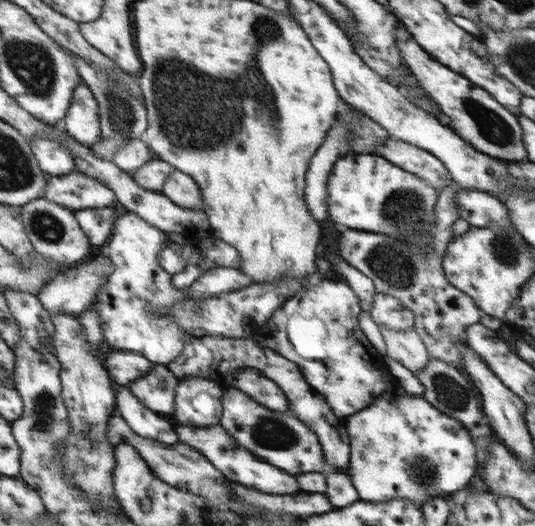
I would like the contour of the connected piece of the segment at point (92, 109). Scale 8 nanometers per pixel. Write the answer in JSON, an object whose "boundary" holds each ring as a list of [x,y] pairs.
{"boundary":[[[83,80],[75,91],[70,114],[65,120],[68,134],[93,148],[97,143],[102,142],[102,124],[102,108],[98,97],[95,96],[90,84]]]}

